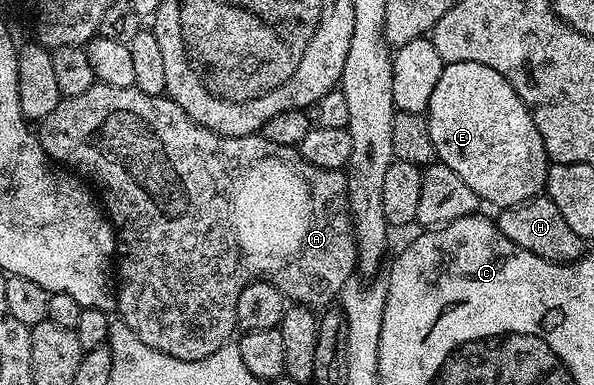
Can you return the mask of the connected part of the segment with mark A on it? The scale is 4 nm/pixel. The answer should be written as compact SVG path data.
M94 81L93 86L80 96L62 98L55 112L51 112L51 116L47 116L39 124L39 137L42 148L54 163L76 172L95 187L119 243L119 261L115 266L115 274L119 279L115 286L116 313L121 313L118 314L120 321L125 322L127 328L131 328L131 332L135 332L139 340L143 340L143 344L167 356L175 356L188 362L203 360L227 345L234 337L233 330L238 329L235 304L239 304L239 292L243 292L247 284L270 282L275 284L275 288L279 288L279 292L283 292L290 303L318 308L317 306L327 305L337 293L338 297L350 285L349 277L353 270L355 274L358 267L357 240L353 232L353 218L349 215L346 175L339 170L319 169L301 155L300 149L271 144L271 140L262 138L260 133L225 138L222 134L197 125L191 120L191 116L187 116L187 112L183 112L183 108L179 108L179 104L175 104L167 96L147 96L147 92L138 90L134 85L115 88L99 81Z

